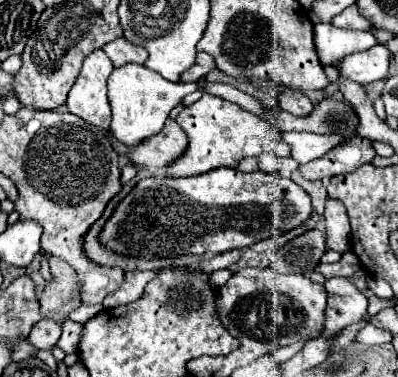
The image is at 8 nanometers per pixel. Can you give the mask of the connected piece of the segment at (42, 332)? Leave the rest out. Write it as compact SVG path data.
M42 319L36 323L28 335L28 341L38 349L52 349L60 337L60 325L52 319Z

